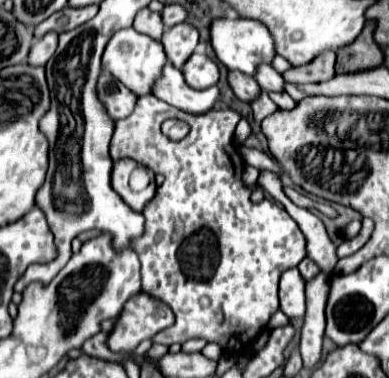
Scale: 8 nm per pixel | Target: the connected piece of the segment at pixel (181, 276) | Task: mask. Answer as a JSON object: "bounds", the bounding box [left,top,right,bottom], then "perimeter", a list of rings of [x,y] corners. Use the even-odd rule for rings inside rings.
{"bounds":[111,94,305,354],"perimeter":[[[145,94],[137,100],[137,106],[133,110],[131,116],[123,118],[123,120],[117,120],[117,126],[115,126],[115,134],[113,134],[113,140],[111,140],[111,158],[113,160],[121,160],[121,158],[133,158],[137,162],[141,162],[145,168],[153,170],[155,174],[163,174],[165,176],[165,182],[157,187],[155,198],[147,204],[147,208],[143,210],[143,216],[145,216],[145,234],[133,244],[135,246],[135,252],[141,260],[141,290],[161,302],[165,302],[173,314],[175,314],[175,324],[171,328],[165,328],[161,330],[159,334],[153,336],[153,342],[157,344],[165,344],[165,346],[171,346],[175,342],[183,344],[185,340],[189,338],[205,338],[207,342],[217,342],[221,344],[223,348],[229,348],[229,352],[235,352],[235,354],[241,354],[247,350],[249,342],[253,342],[257,338],[257,334],[261,330],[267,328],[267,322],[271,318],[271,314],[279,308],[279,298],[277,298],[277,286],[279,286],[279,276],[289,270],[289,268],[295,268],[303,258],[305,258],[305,238],[297,226],[297,222],[285,212],[283,206],[279,206],[277,202],[271,202],[271,200],[263,200],[259,204],[251,202],[251,190],[243,184],[241,180],[241,170],[245,166],[245,162],[241,160],[239,152],[237,152],[237,146],[235,146],[235,128],[239,124],[241,116],[235,112],[235,110],[211,110],[207,114],[189,114],[189,112],[183,112],[179,108],[173,108],[169,104],[165,104],[163,100],[159,100],[157,96],[153,94]],[[169,118],[181,118],[189,124],[189,134],[183,138],[183,140],[171,140],[167,138],[163,132],[161,132],[161,124]]]}

